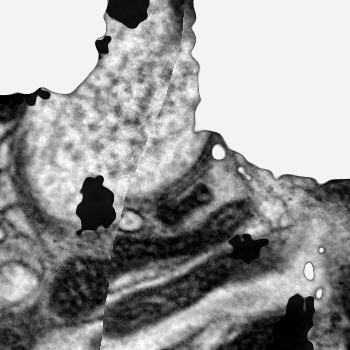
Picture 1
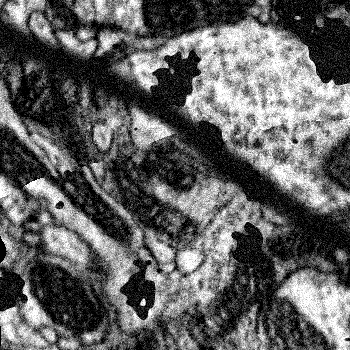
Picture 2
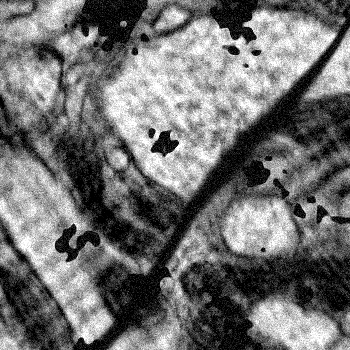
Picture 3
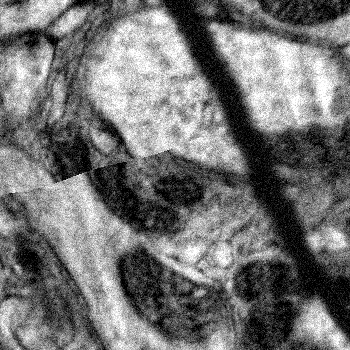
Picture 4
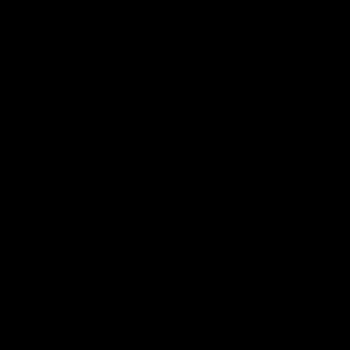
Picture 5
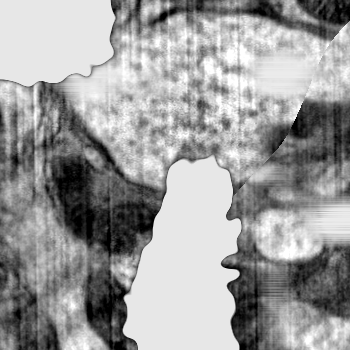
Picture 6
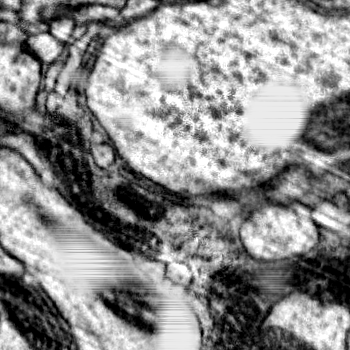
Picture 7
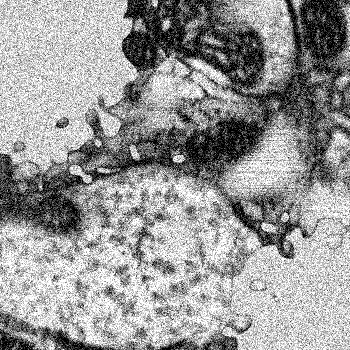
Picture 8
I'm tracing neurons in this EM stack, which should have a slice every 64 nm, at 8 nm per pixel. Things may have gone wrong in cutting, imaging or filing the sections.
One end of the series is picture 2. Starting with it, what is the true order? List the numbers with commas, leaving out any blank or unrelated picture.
2, 1, 7, 3, 4, 6, 8

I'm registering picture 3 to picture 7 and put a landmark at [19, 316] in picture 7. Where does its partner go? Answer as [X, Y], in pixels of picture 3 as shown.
[21, 314]

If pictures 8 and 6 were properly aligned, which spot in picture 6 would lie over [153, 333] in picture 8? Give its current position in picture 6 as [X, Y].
[182, 28]

